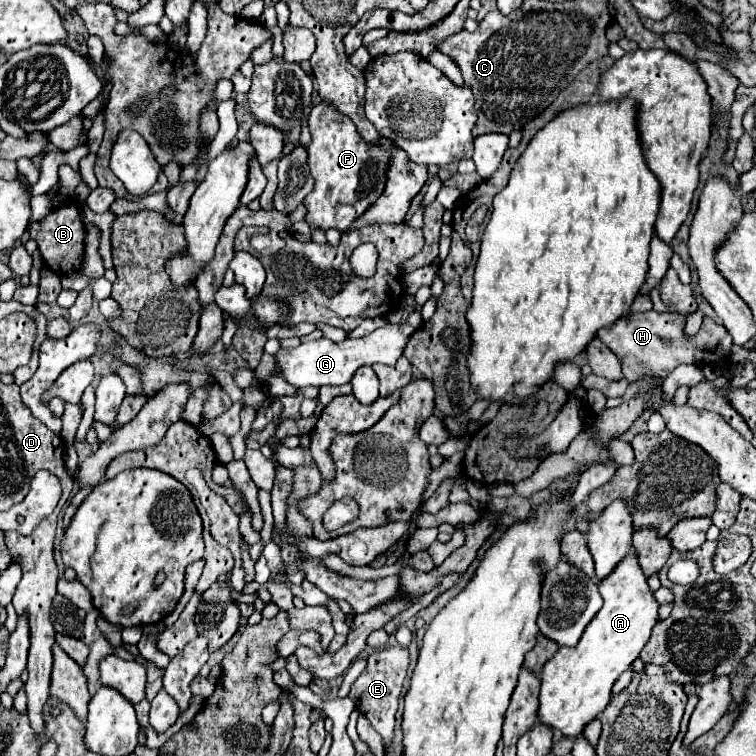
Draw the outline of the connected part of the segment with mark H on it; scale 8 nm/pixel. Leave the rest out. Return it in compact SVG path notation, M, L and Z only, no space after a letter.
M652 309L646 313L624 315L612 327L604 327L596 335L618 355L628 383L640 379L640 375L644 373L654 373L664 379L682 363L702 363L716 367L724 367L730 363L730 349L734 343L724 325L714 323L710 317L704 317L704 323L694 337L684 337L682 329L684 317L680 313L658 313Z

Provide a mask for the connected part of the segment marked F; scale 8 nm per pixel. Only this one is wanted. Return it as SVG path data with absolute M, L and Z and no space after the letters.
M326 101L314 103L312 113L308 115L308 127L312 133L308 165L316 185L304 199L308 209L306 221L324 231L330 227L344 231L384 193L384 185L388 181L386 173L392 161L392 149L396 145L386 137L380 137L380 143L376 145L366 143L356 131L356 125Z

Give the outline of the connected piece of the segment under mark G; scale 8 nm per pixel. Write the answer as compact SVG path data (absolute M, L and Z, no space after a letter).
M386 321L382 327L378 327L376 331L372 331L366 337L360 337L360 339L346 337L344 341L334 343L334 341L322 337L318 341L302 343L300 347L290 349L290 351L280 349L276 353L276 361L280 365L280 375L298 389L322 387L322 385L344 385L344 383L352 381L356 369L360 369L362 365L376 365L376 363L396 365L396 361L404 355L404 347L408 345L414 331L416 329L406 321L402 321L402 323Z

